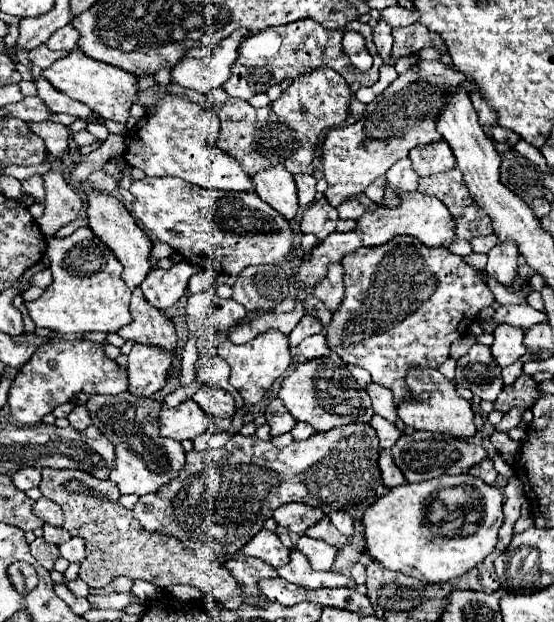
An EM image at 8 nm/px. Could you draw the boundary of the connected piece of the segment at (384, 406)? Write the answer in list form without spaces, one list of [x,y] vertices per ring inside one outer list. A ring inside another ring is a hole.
[[[369,383],[367,385],[367,393],[371,397],[371,403],[373,403],[373,411],[381,417],[385,417],[387,421],[395,423],[399,417],[397,417],[397,405],[395,405],[395,399],[393,399],[393,393],[391,389],[387,387],[381,387],[377,383]]]

